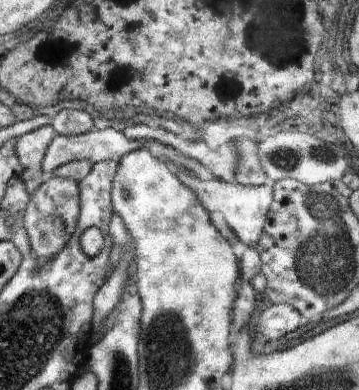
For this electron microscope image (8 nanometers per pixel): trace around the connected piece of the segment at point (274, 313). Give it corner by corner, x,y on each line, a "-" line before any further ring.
275,304
258,315
258,323
252,333
262,333
272,341
284,341
282,337
287,337
288,333
292,333
303,323
302,315
297,309
291,305

